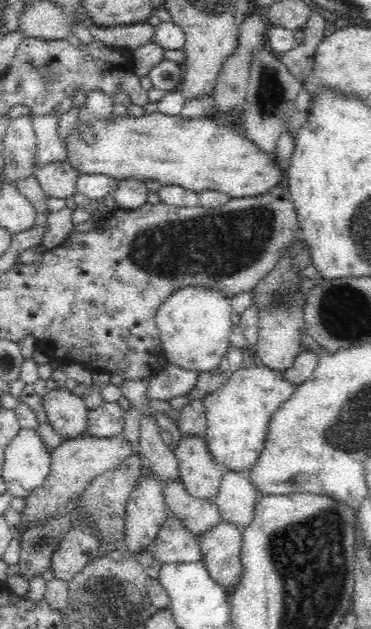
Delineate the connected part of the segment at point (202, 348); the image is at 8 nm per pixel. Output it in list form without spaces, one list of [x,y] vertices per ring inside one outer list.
[[[186,284],[174,290],[160,304],[155,316],[169,362],[198,373],[216,368],[229,347],[228,336],[234,327],[230,320],[231,311],[230,298],[215,288]]]

